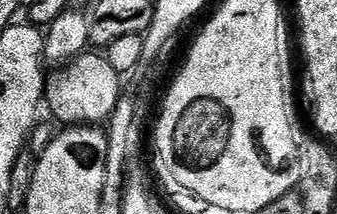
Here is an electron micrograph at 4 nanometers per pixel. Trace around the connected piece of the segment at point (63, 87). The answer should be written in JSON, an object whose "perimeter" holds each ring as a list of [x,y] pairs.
{"perimeter":[[[87,51],[81,53],[76,60],[70,61],[67,65],[55,68],[46,78],[46,91],[44,94],[44,105],[48,110],[49,116],[55,122],[61,123],[63,126],[71,125],[97,125],[109,122],[110,116],[116,111],[116,103],[124,95],[122,89],[123,78],[112,67],[112,63],[108,63],[108,59],[98,51]]]}

